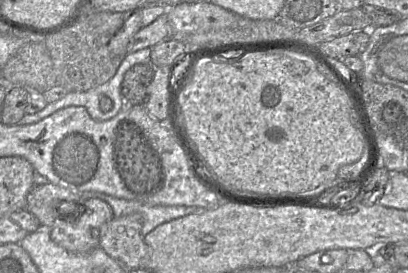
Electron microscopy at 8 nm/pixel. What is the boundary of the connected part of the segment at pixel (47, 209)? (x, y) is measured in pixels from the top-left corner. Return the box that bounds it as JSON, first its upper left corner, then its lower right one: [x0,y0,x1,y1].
[26,183,82,227]

